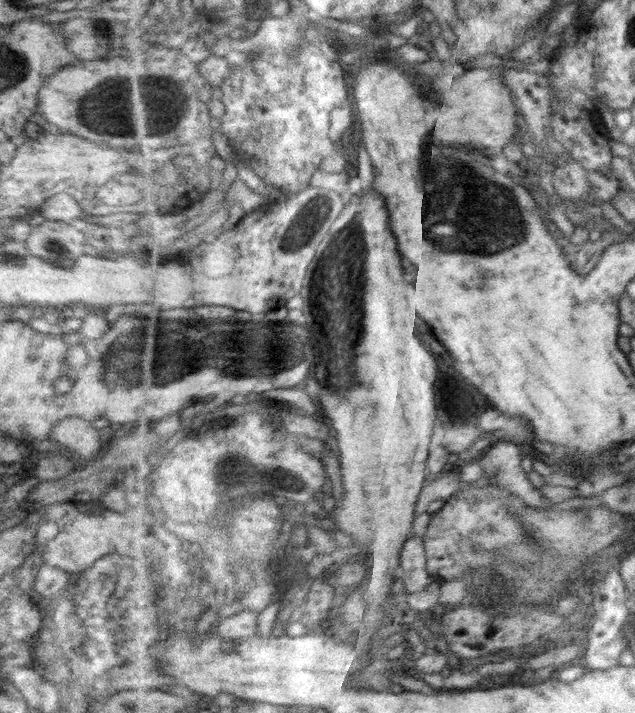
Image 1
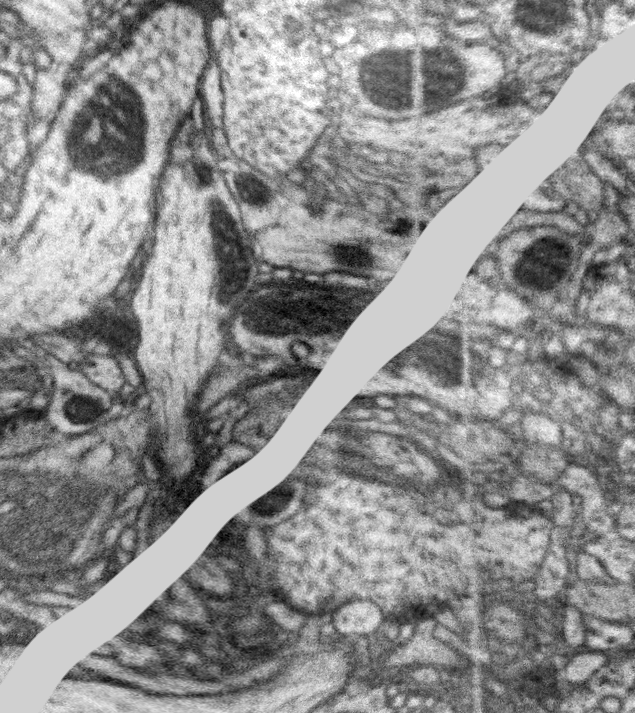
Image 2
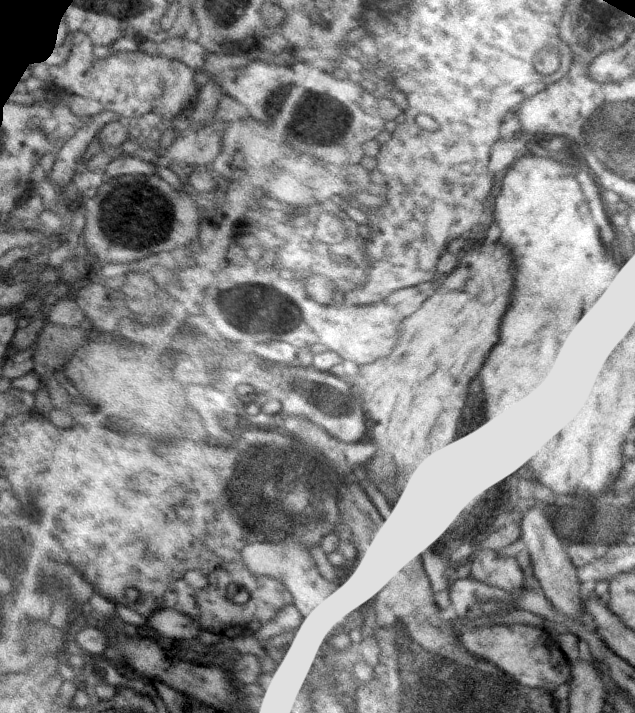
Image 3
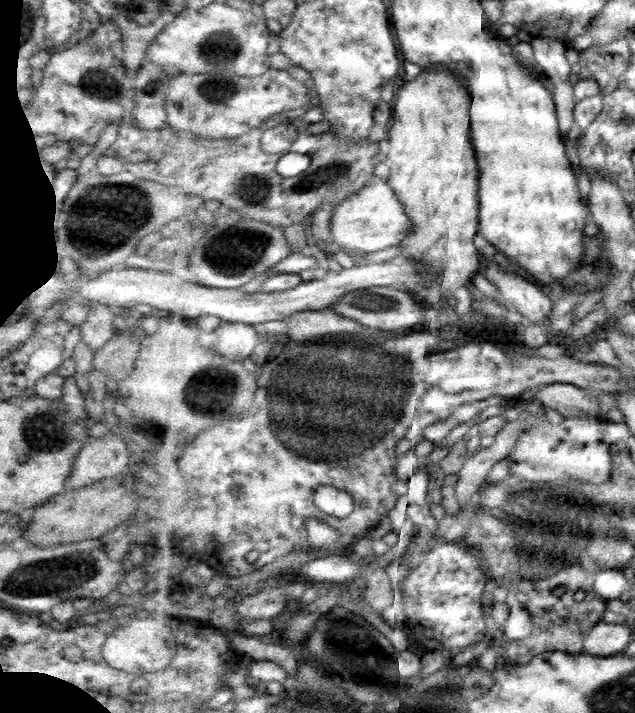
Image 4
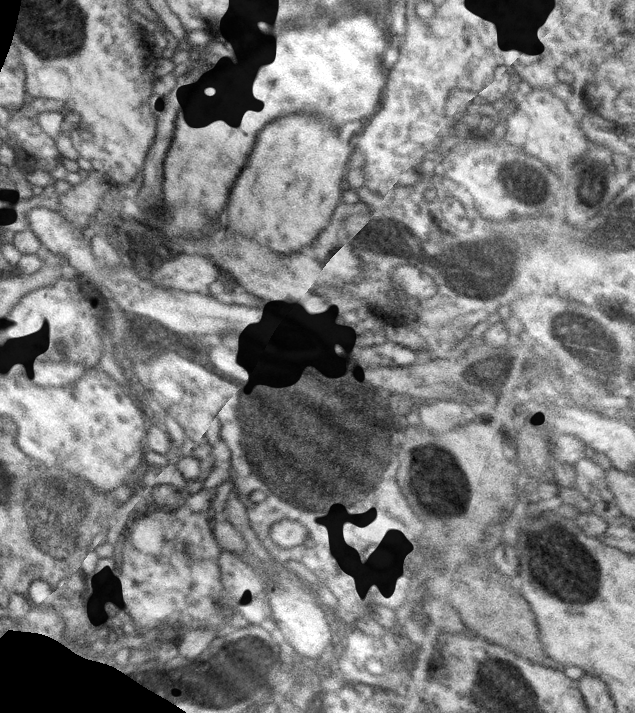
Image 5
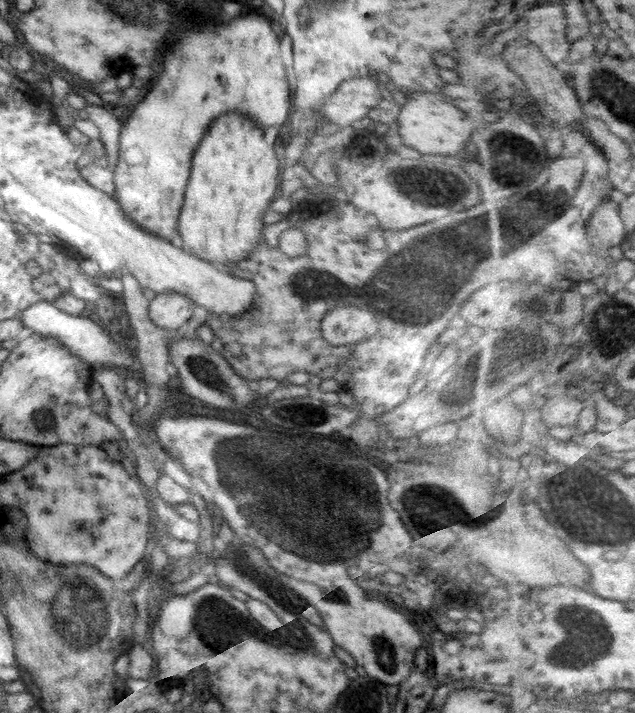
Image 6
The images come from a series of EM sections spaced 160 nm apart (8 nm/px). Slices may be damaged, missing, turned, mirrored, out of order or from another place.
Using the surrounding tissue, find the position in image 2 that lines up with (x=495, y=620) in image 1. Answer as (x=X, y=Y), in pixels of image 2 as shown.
(x=31, y=568)

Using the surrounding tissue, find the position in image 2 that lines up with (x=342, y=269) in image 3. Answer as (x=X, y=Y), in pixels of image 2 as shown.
(x=303, y=184)

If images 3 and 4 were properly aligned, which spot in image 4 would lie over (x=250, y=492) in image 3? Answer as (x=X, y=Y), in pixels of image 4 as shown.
(x=302, y=417)

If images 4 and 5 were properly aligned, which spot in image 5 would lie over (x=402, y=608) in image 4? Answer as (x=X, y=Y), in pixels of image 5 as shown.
(x=200, y=593)

